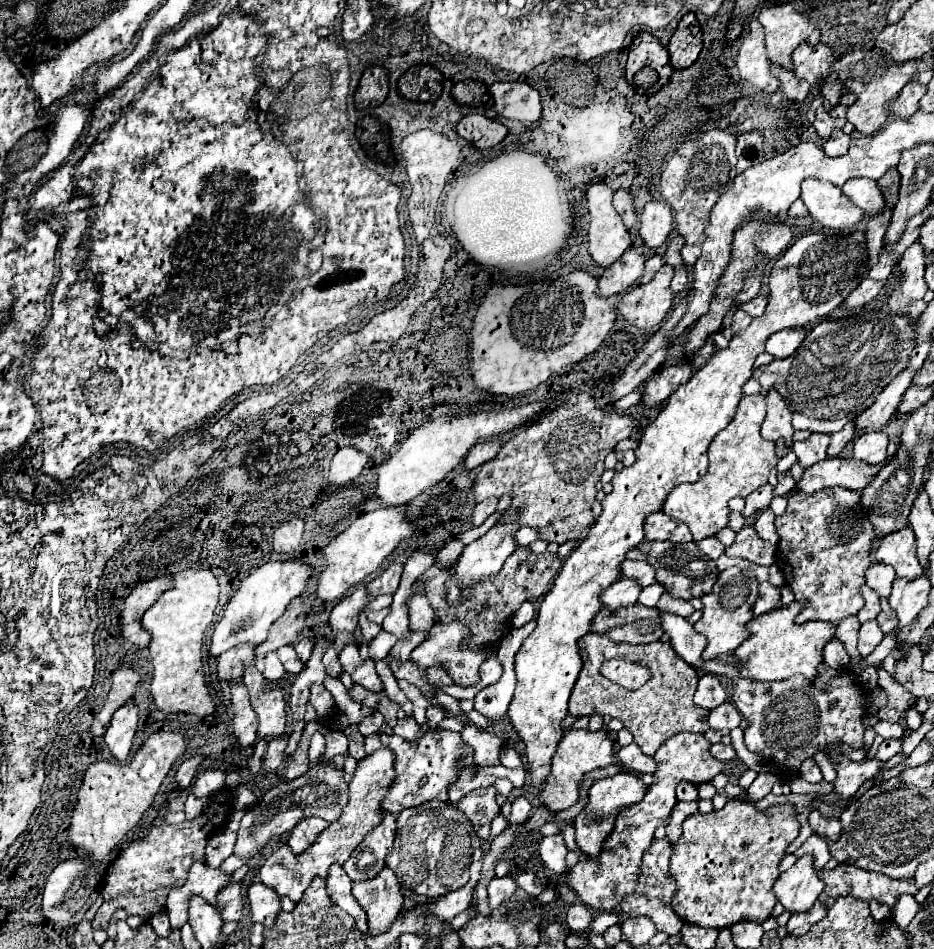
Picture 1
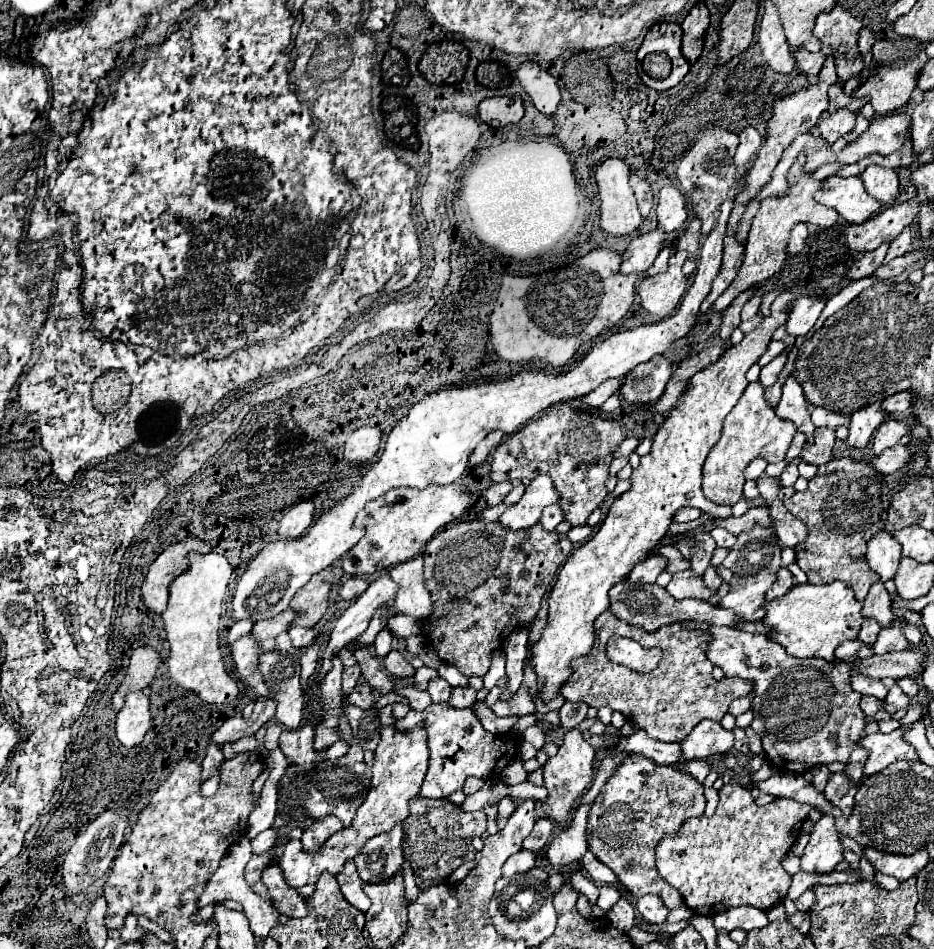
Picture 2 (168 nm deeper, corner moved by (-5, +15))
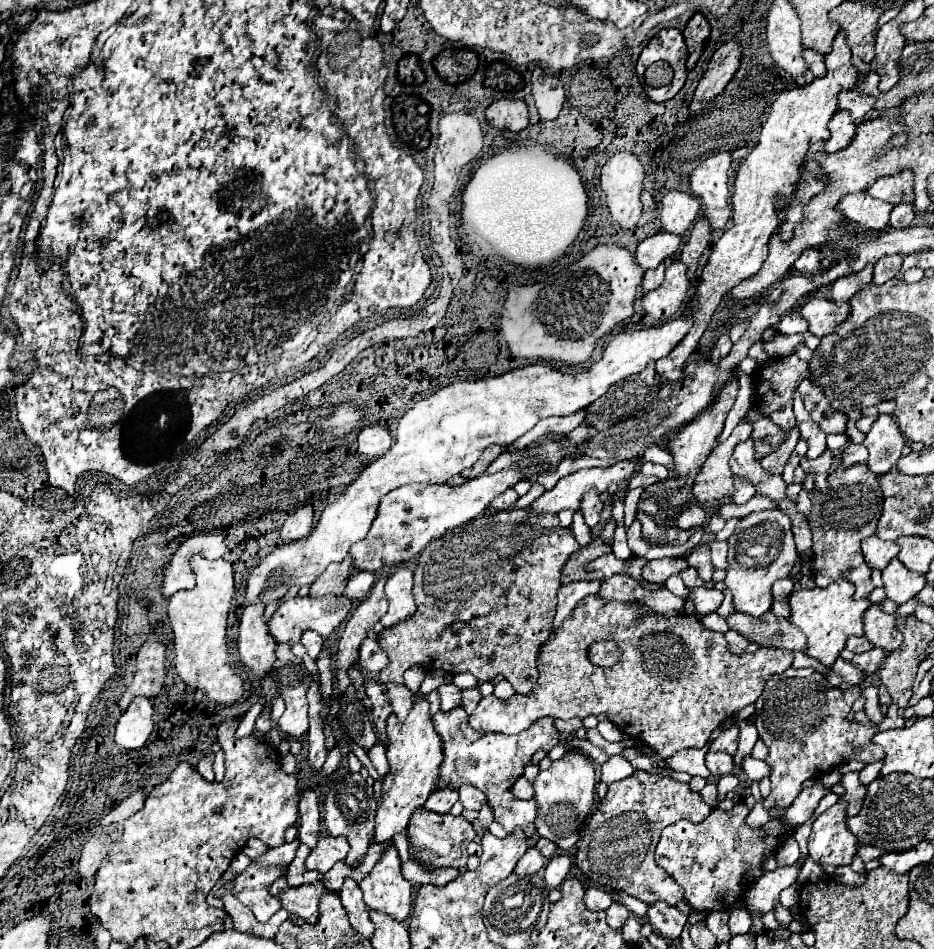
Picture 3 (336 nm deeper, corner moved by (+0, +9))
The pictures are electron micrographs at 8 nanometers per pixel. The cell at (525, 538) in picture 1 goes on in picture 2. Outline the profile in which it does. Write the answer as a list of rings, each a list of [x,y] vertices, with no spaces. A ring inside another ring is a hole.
[[[558,505],[546,507],[544,513],[542,513],[542,519],[540,519],[542,527],[546,527],[546,529],[550,529],[550,531],[554,531],[562,521],[564,521],[564,513],[562,513],[562,509],[560,509]]]

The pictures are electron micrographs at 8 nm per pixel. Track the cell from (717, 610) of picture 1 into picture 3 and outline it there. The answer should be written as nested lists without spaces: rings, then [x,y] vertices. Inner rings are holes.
[[[765,509],[743,517],[729,537],[729,555],[727,555],[727,577],[725,585],[733,593],[735,611],[759,617],[771,607],[771,585],[777,579],[785,579],[797,559],[795,541],[791,533],[789,517],[779,509]]]

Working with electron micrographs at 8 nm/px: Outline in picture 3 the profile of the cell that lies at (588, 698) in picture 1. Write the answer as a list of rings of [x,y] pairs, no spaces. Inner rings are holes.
[[[589,595],[577,603],[574,610],[563,621],[553,639],[545,645],[539,659],[539,681],[529,697],[515,695],[507,703],[489,695],[479,701],[475,711],[469,715],[469,723],[481,733],[503,733],[515,735],[529,729],[541,717],[555,719],[585,719],[589,715],[605,713],[627,737],[637,743],[651,745],[661,757],[675,755],[685,747],[701,749],[709,741],[709,735],[733,713],[757,701],[763,693],[765,679],[769,675],[785,671],[793,657],[787,649],[759,647],[755,653],[731,655],[723,633],[705,629],[697,617],[677,615],[673,619],[657,619],[651,613],[641,611],[633,603],[623,607],[621,603],[603,603],[601,597]],[[601,639],[613,639],[621,645],[623,657],[612,667],[598,667],[588,658],[591,643]]]

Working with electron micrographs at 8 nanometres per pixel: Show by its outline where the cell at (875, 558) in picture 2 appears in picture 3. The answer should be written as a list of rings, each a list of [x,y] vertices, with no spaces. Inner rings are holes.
[[[871,535],[871,537],[863,539],[861,551],[863,551],[865,563],[867,563],[871,569],[883,571],[883,569],[889,565],[889,561],[891,561],[893,557],[897,557],[899,547],[897,547],[897,543],[883,541],[883,539],[879,539],[877,535]]]

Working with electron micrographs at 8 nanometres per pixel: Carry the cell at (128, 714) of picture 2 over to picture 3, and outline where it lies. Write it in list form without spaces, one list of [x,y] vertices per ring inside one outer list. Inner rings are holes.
[[[135,697],[117,721],[115,743],[123,749],[141,749],[153,731],[153,703],[147,697]]]

